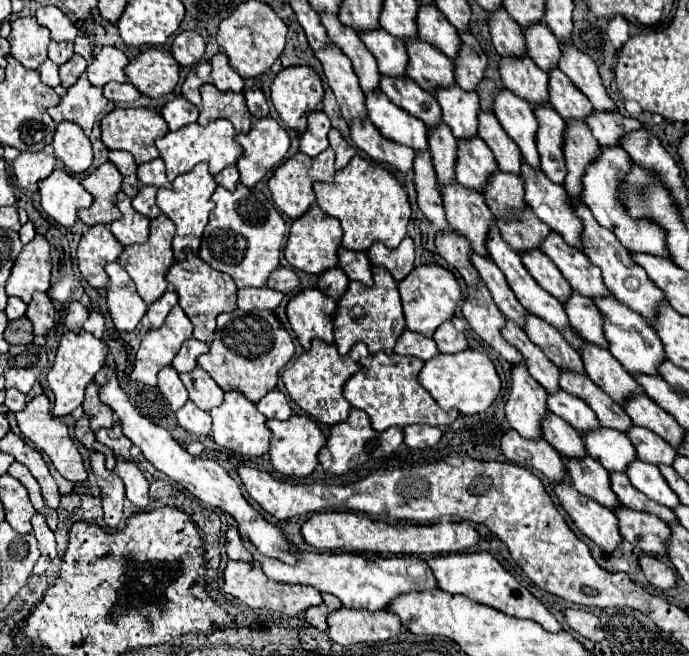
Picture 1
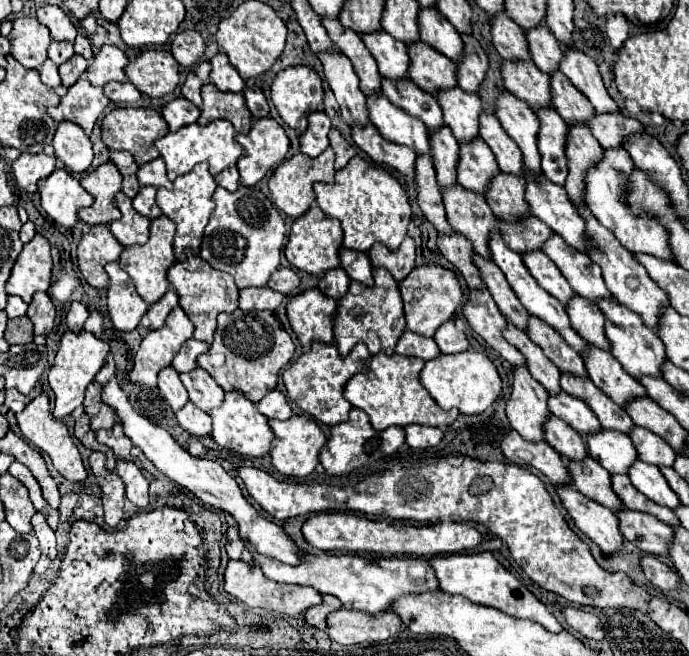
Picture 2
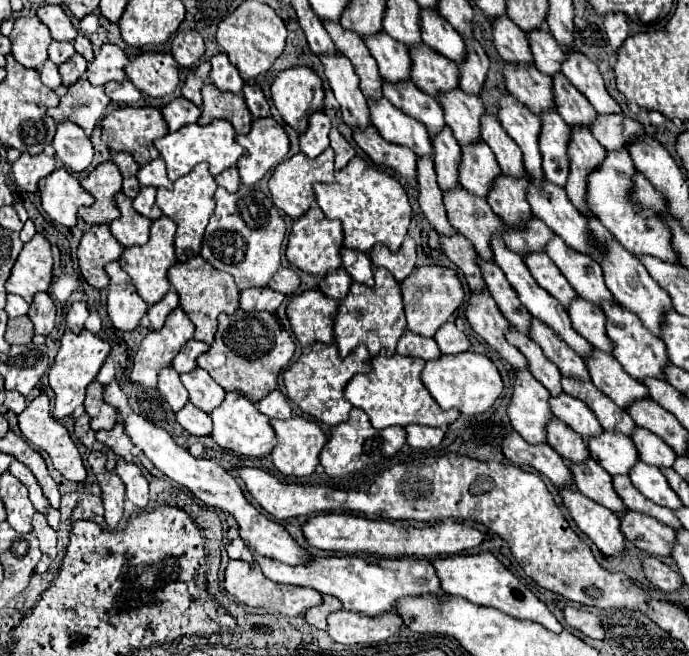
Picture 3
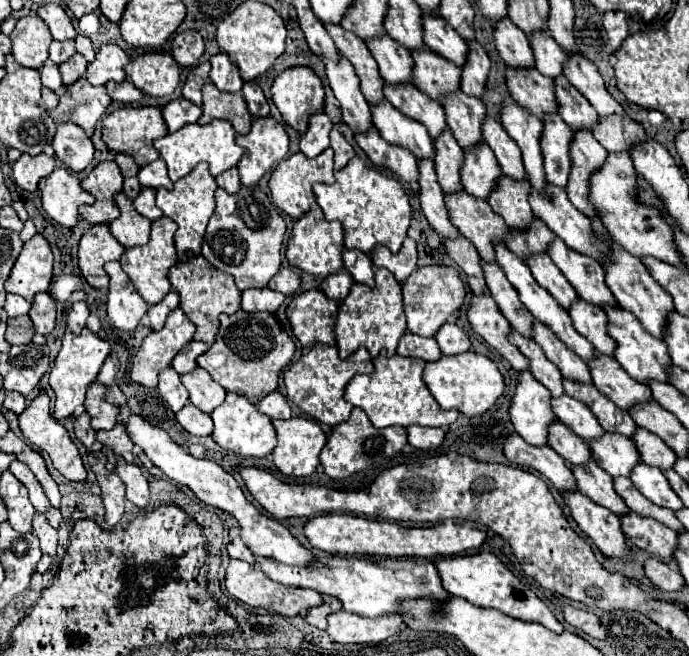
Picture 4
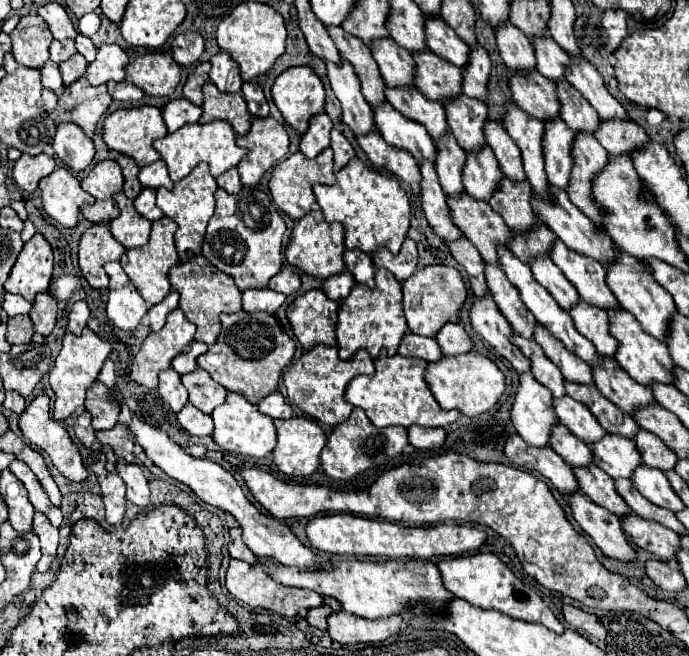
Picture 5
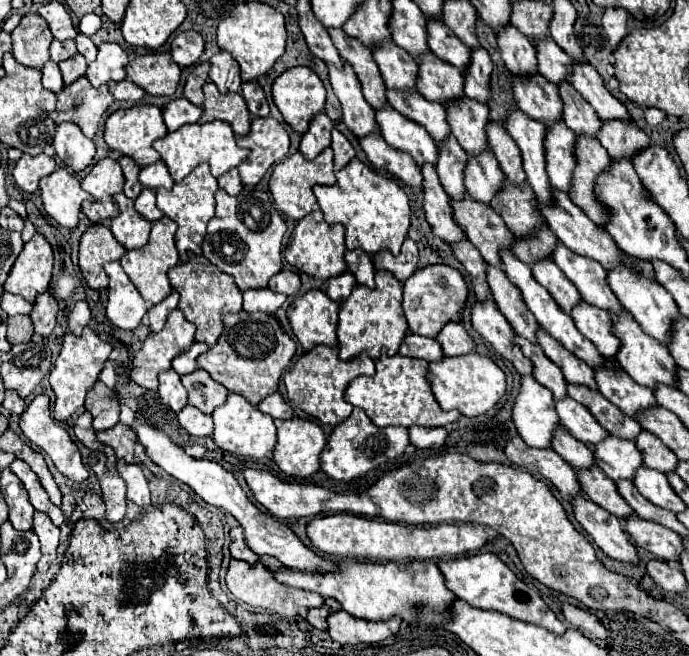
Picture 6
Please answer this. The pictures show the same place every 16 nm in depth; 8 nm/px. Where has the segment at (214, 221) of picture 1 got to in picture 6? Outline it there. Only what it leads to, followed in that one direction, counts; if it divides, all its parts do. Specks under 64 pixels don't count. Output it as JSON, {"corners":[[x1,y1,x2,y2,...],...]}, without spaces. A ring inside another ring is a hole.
{"corners":[[224,190,216,192,216,214,208,222,208,234,204,238,202,250,204,256,218,266,222,272,230,274,236,280,236,286,244,292,244,310,246,312,268,312,274,314,284,302,286,296,272,292,268,280,282,268,282,236,286,224,276,210,270,196,262,190,242,190,238,196,230,196]]}

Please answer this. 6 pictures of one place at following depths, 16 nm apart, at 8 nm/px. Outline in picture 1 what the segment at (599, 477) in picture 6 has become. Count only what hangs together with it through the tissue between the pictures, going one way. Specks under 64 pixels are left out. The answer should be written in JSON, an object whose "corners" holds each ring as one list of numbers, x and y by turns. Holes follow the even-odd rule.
{"corners":[[590,456,582,460,568,460,566,470,572,480,572,486,578,492,582,492,584,496,596,500,598,504,610,510,620,508,620,500,616,498,610,486,610,472,606,468,600,468,596,460,592,460]]}

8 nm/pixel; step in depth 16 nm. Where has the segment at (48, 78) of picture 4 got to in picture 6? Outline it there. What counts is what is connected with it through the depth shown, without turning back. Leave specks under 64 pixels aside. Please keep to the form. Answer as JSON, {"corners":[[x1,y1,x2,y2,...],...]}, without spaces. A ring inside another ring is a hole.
{"corners":[[48,60,42,68,42,86,52,90,52,92,60,92,64,88,64,82,62,82,62,74,58,70,58,64]]}

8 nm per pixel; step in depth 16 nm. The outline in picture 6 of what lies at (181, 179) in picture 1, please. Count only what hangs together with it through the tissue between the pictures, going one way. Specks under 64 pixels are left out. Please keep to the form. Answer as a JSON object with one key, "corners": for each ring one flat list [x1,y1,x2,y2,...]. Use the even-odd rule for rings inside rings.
{"corners":[[200,164,182,182,176,182,170,190,158,188,158,208,178,224,176,248,180,262,188,262,192,256,202,256,202,240,208,220,214,216,214,192,218,190,216,178,210,174,208,164]]}

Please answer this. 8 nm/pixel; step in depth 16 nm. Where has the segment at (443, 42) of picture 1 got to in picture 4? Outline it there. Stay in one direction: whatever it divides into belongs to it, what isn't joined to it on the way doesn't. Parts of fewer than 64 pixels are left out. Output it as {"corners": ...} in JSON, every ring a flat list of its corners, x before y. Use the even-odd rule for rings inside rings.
{"corners":[[424,14,424,42,438,56,442,56,442,58,446,58,458,66,464,66,468,46,446,24,444,18,440,18,436,14]]}

